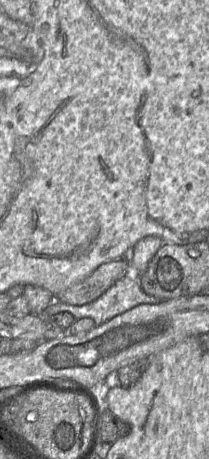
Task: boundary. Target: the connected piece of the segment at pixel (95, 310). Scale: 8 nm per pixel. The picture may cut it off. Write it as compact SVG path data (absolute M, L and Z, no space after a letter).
M129 265L129 271L95 301L78 306L54 300L41 315L46 321L55 314L68 312L75 319L91 318L99 326L138 305L158 303L161 300L142 290Z

